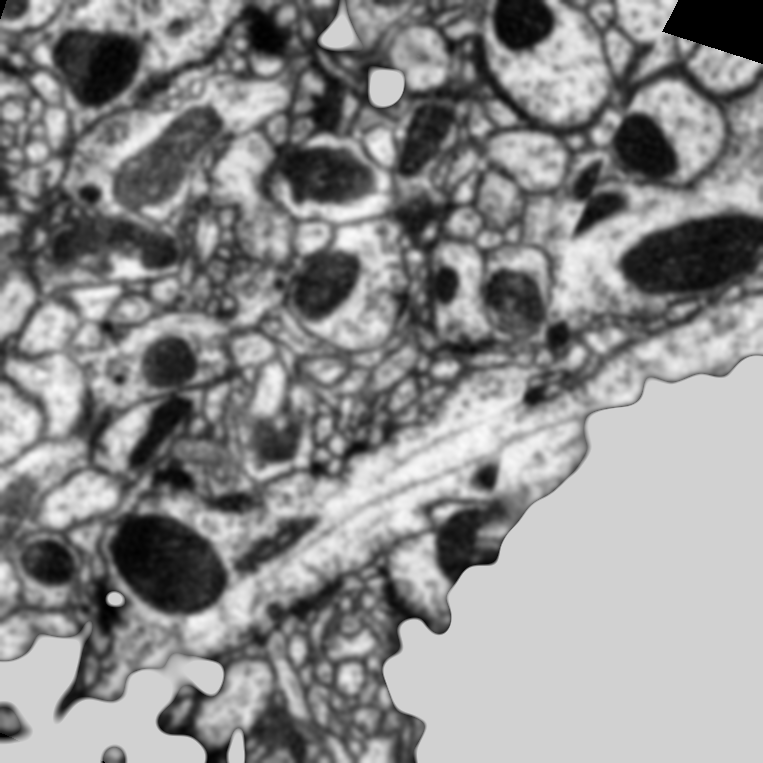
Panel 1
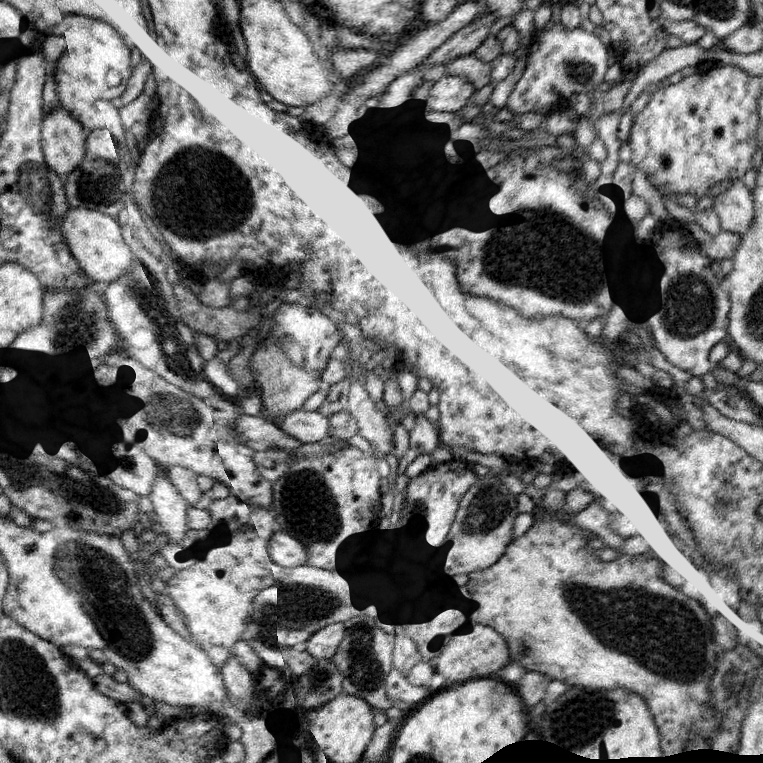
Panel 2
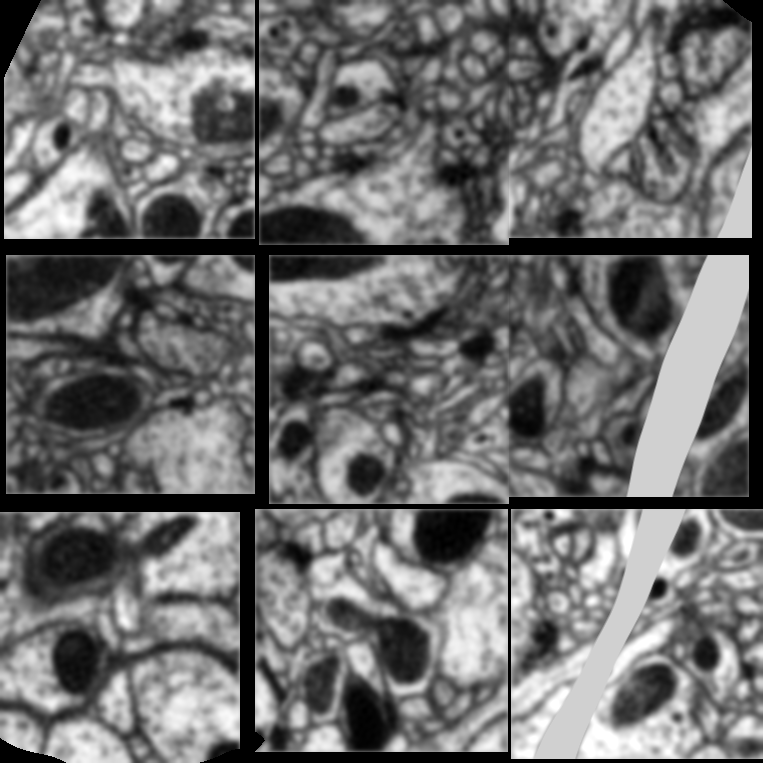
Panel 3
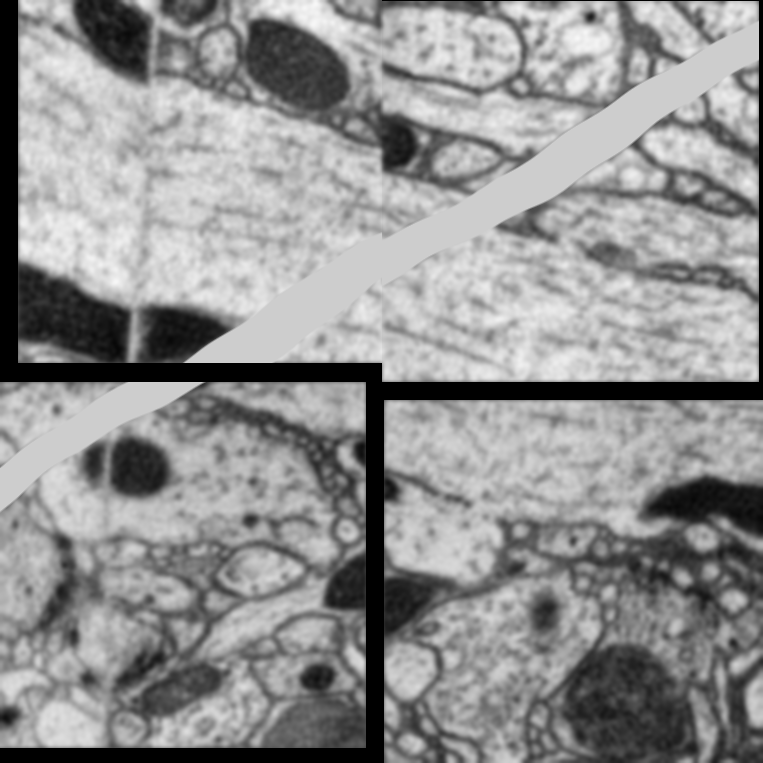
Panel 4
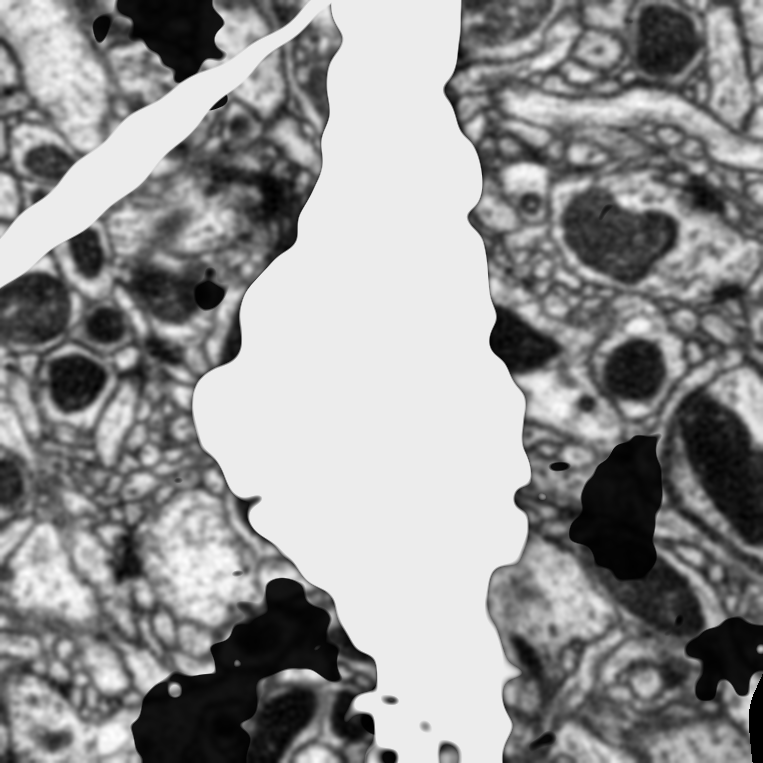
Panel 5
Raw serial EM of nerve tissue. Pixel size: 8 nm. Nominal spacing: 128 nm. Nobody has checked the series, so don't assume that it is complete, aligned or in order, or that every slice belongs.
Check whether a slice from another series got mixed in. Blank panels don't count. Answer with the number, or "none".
4

